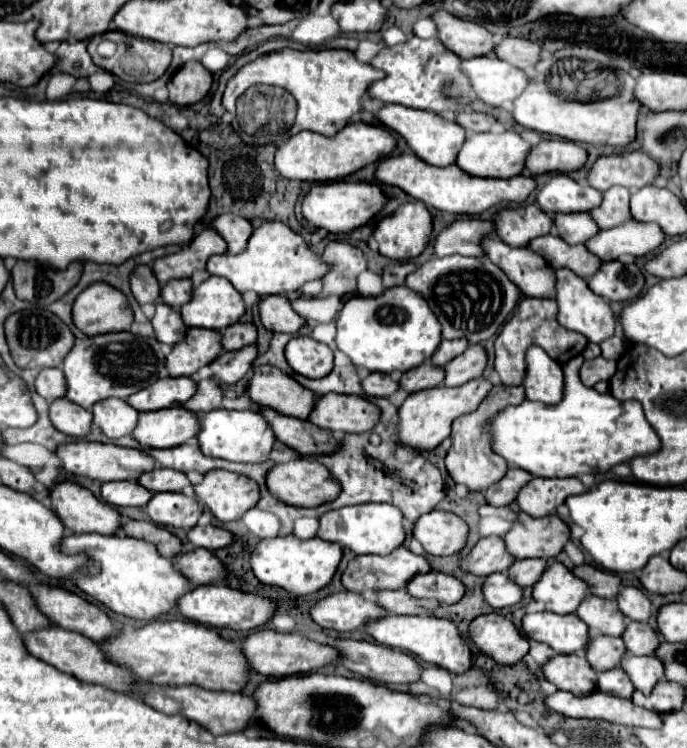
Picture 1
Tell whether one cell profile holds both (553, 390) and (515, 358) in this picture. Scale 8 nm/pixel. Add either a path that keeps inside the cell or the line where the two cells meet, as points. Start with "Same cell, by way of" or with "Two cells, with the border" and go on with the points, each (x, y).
Two cells, with the border (523, 385), (527, 371), (526, 353), (529, 348), (540, 346), (545, 352), (548, 352), (548, 355), (553, 360), (562, 365)

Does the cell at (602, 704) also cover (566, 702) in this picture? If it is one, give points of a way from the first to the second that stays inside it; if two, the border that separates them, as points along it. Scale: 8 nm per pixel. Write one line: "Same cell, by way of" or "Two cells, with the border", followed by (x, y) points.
Same cell, by way of (565, 704)

